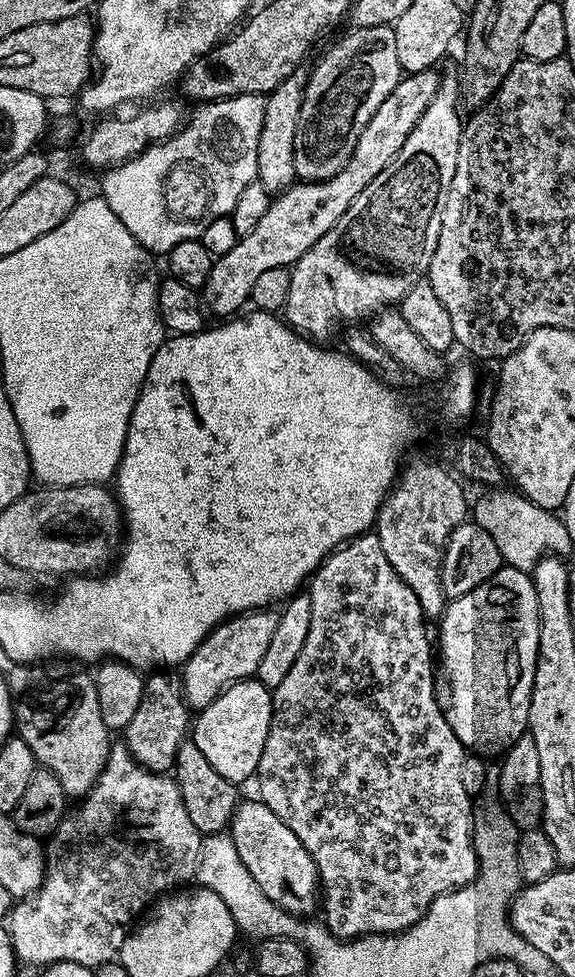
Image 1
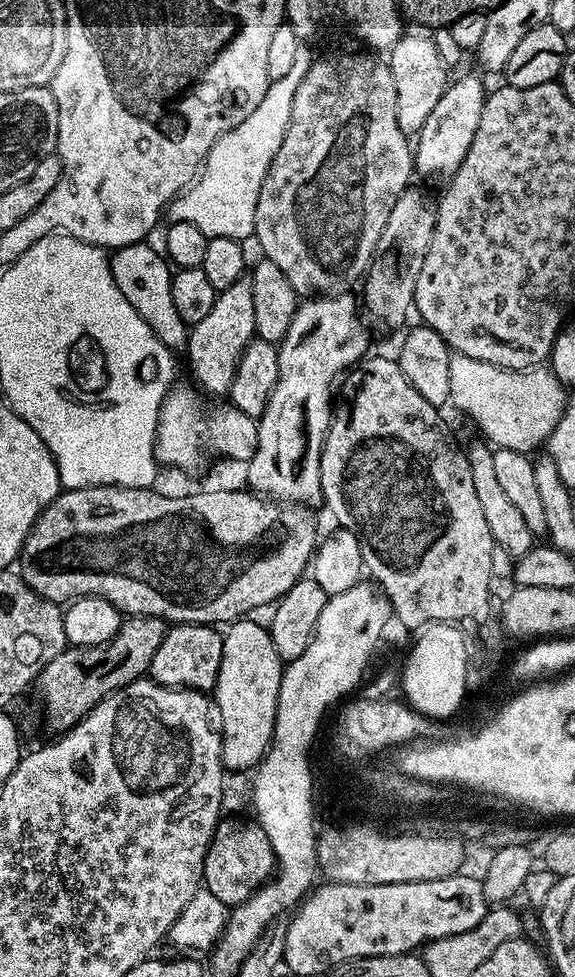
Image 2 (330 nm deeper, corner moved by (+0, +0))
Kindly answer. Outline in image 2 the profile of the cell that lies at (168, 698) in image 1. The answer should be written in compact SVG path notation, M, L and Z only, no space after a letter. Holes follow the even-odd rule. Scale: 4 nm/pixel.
M172 624L154 654L154 662L150 662L147 675L167 688L193 688L196 692L211 693L218 682L218 666L222 666L223 641L223 635L207 624Z

